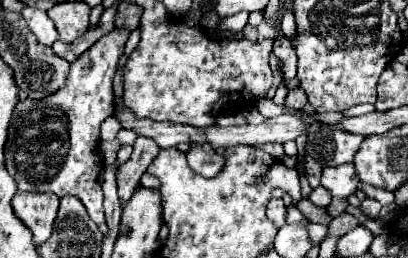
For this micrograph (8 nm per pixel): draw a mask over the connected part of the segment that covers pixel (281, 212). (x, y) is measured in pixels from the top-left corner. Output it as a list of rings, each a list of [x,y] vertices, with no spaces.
[[[271,199],[267,203],[267,217],[277,225],[281,227],[285,223],[285,205],[283,205],[283,199]]]

